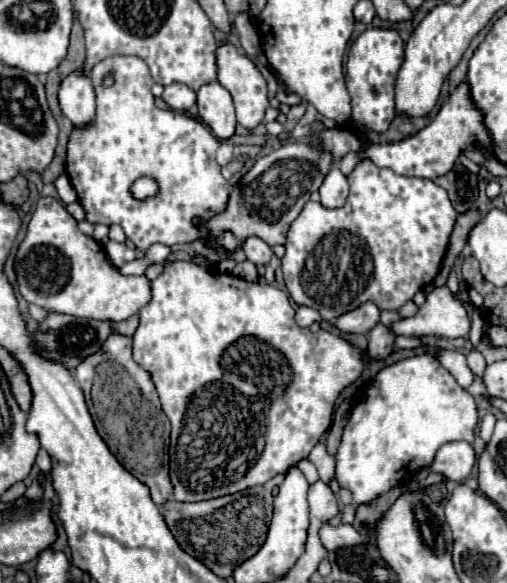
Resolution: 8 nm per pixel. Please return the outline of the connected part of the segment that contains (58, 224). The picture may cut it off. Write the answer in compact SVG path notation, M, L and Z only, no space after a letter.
M42 197L36 205L36 211L28 223L28 233L18 247L16 253L16 273L18 273L18 289L28 303L40 305L48 311L68 313L76 317L90 317L90 319L110 319L110 321L124 321L130 315L138 313L150 301L150 281L140 275L120 275L118 269L108 261L100 243L92 237L86 237L80 229L76 219L58 203L54 197Z

